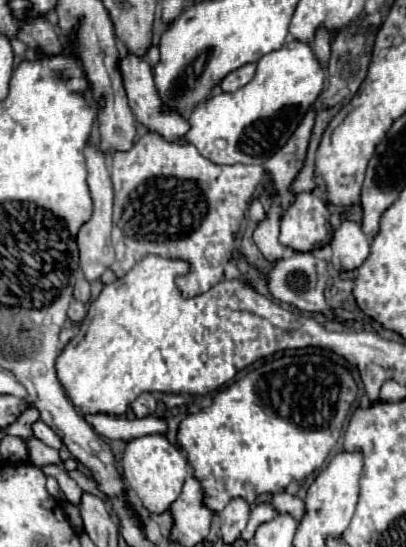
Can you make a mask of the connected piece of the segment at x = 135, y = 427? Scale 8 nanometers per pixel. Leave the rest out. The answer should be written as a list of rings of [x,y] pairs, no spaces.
[[[96,414],[96,416],[84,416],[88,424],[100,434],[110,440],[132,440],[138,436],[146,434],[164,434],[166,432],[166,420],[162,418],[136,418],[136,420],[126,420],[118,416],[108,416],[108,414]]]

